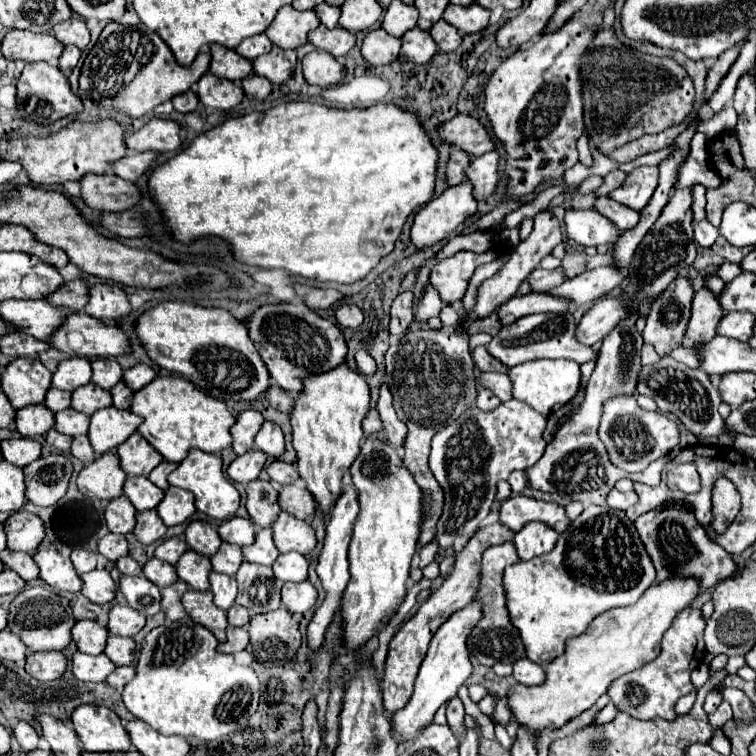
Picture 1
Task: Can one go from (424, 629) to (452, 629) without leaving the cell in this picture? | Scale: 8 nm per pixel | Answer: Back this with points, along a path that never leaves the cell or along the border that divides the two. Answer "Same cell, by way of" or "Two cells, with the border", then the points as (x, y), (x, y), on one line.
Two cells, with the border (425, 657), (431, 640), (435, 632), (441, 627), (441, 624), (446, 622), (455, 612), (467, 606)

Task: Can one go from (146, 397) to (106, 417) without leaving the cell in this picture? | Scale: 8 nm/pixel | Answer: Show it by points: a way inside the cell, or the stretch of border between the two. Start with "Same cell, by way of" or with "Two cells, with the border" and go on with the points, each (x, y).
Two cells, with the border (130, 409), (131, 412), (134, 412), (135, 414), (138, 414), (139, 416), (143, 417), (144, 422), (139, 426), (138, 431)

